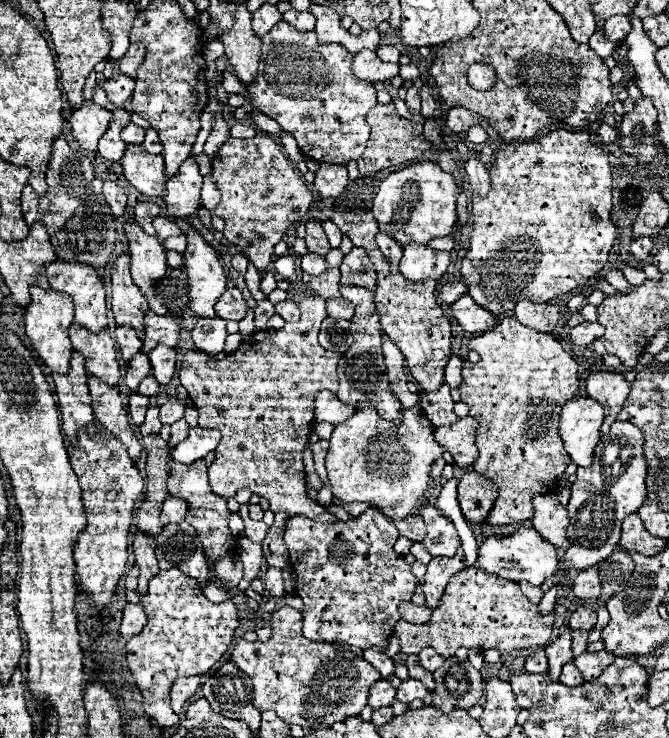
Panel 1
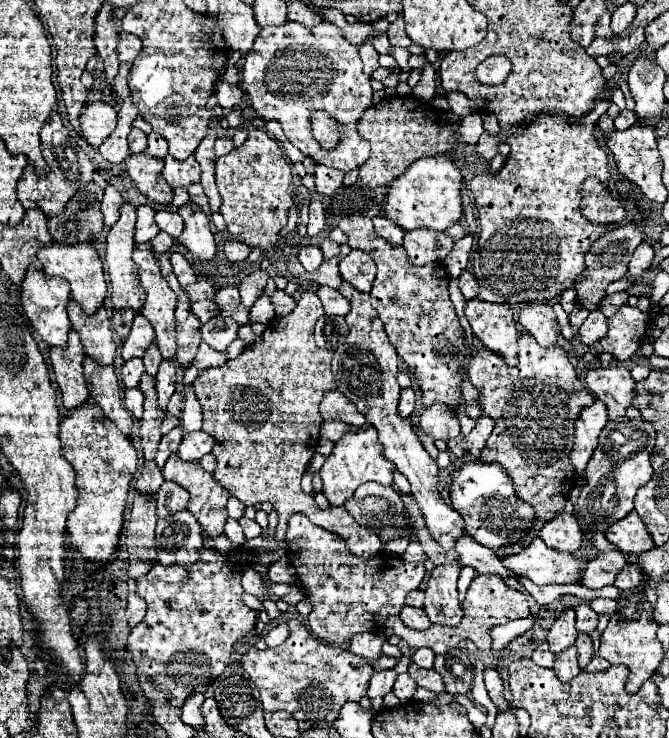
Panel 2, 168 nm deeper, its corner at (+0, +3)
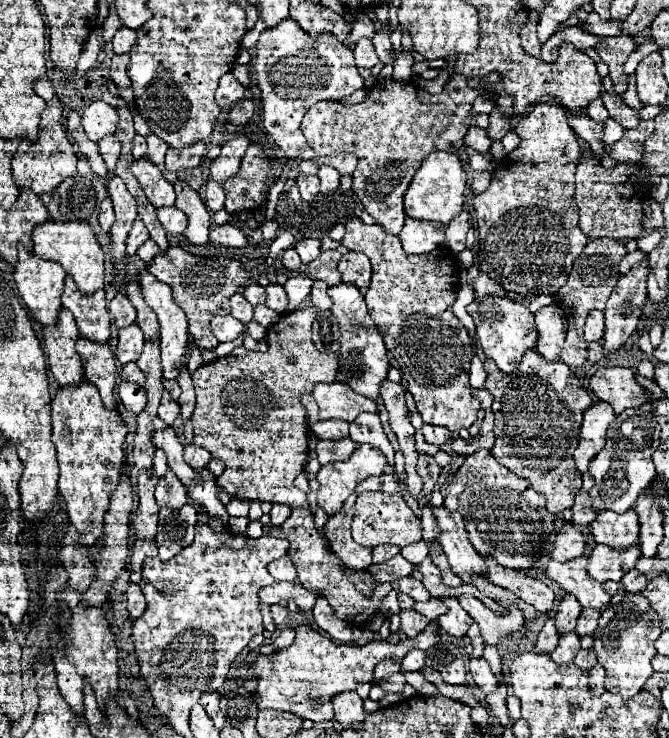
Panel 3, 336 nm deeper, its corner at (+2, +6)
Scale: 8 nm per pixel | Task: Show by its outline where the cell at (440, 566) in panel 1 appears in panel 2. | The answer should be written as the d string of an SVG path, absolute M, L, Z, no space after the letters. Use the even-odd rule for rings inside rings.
M458 564L436 566L432 570L424 602L424 610L432 624L442 624L442 626L460 624L464 612L460 610L458 604L458 590L456 590L458 576L460 576Z

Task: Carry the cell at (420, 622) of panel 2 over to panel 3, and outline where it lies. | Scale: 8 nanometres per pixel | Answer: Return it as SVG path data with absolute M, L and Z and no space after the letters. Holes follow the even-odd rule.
M404 609L400 611L400 629L408 635L408 637L416 637L418 633L422 633L428 625L428 619L424 615L420 615L414 609Z

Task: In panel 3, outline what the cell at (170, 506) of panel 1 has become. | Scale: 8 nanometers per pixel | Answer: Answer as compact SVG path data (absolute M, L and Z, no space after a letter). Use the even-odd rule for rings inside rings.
M168 471L158 481L158 485L156 485L156 503L160 507L170 507L170 509L178 509L178 507L188 503L186 487L178 477L174 477L174 473Z

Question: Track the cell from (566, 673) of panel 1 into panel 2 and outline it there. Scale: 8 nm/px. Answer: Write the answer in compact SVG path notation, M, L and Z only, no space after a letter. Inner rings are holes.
M570 646L570 648L562 650L560 654L556 654L554 672L562 682L570 682L572 678L576 678L580 674L580 666L576 662L576 648L574 646Z

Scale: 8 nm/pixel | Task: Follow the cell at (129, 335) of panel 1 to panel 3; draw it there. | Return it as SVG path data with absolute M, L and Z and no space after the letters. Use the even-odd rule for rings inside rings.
M116 295L112 301L110 301L110 313L114 317L114 323L118 329L130 325L136 321L136 309L134 305L124 297L124 295Z

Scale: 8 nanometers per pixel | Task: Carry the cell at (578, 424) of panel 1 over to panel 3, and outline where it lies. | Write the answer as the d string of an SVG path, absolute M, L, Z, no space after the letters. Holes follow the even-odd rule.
M598 401L584 413L584 423L580 429L580 441L574 451L574 461L580 473L588 471L590 459L604 447L606 429L614 421L614 409Z

